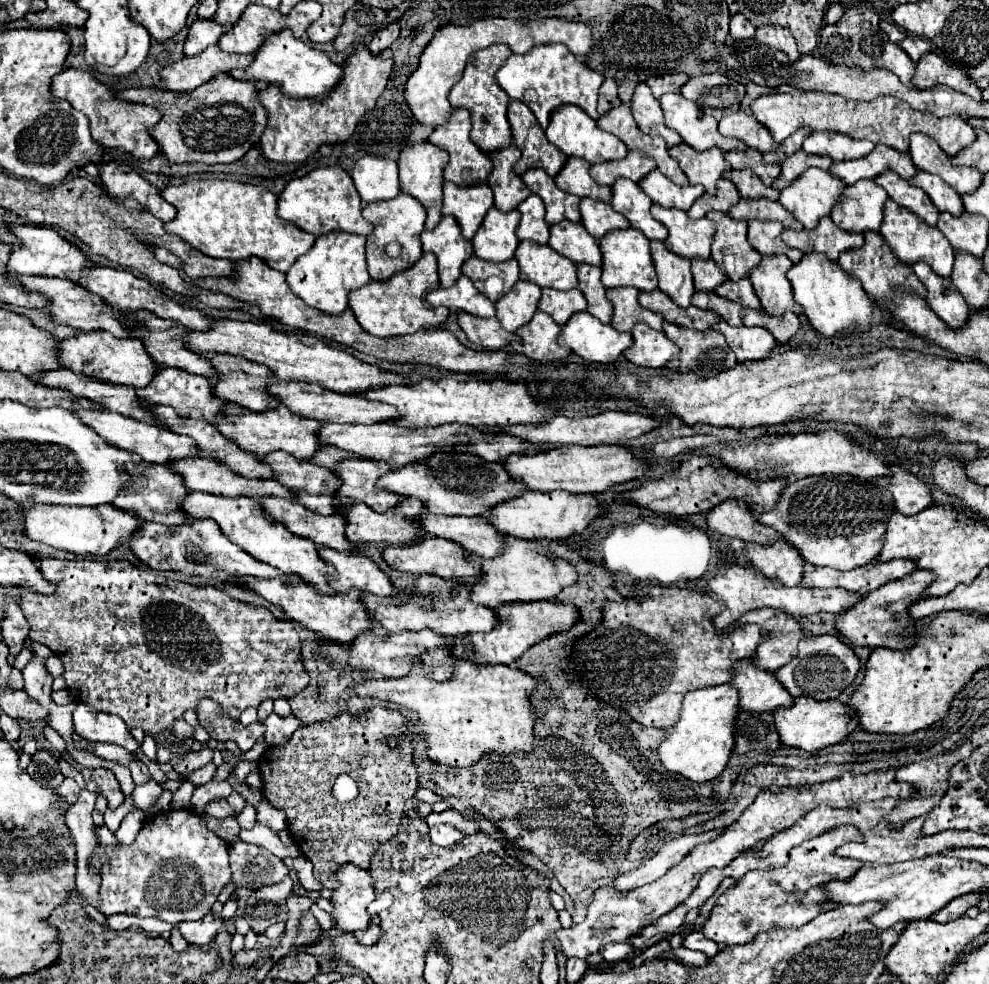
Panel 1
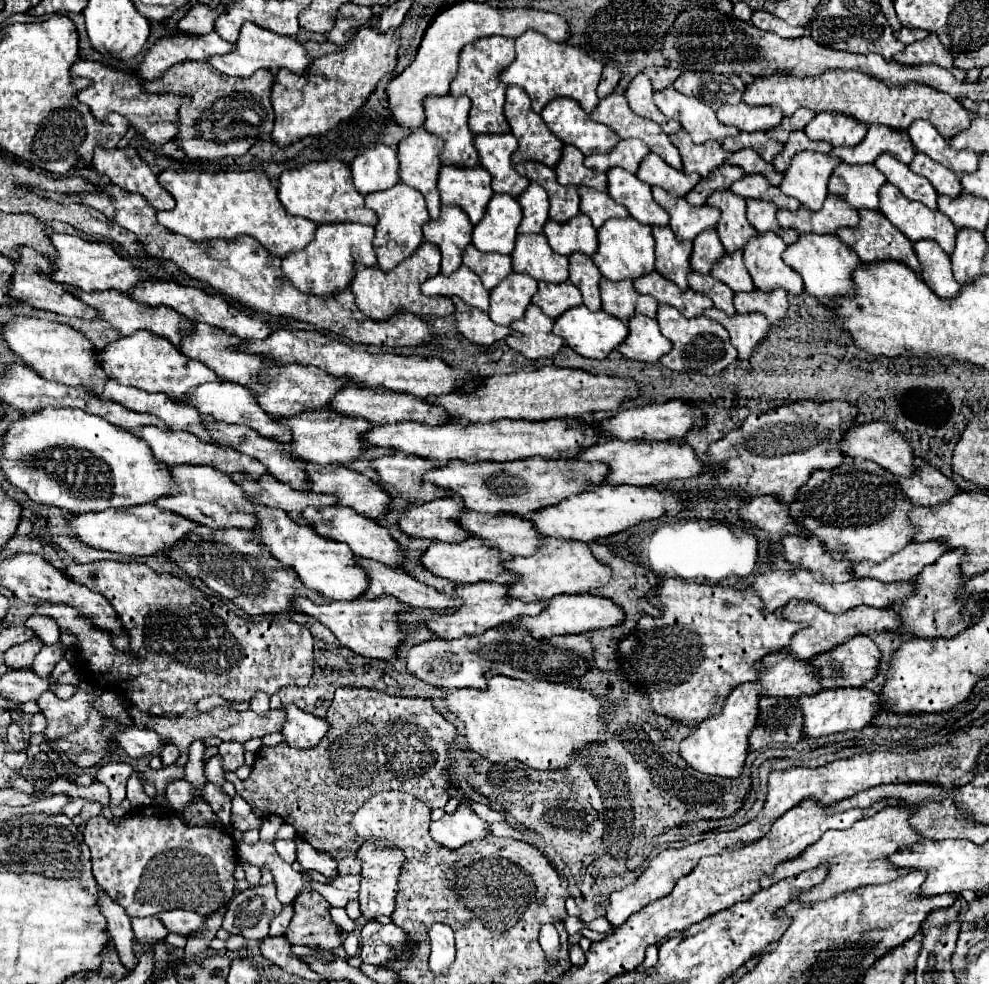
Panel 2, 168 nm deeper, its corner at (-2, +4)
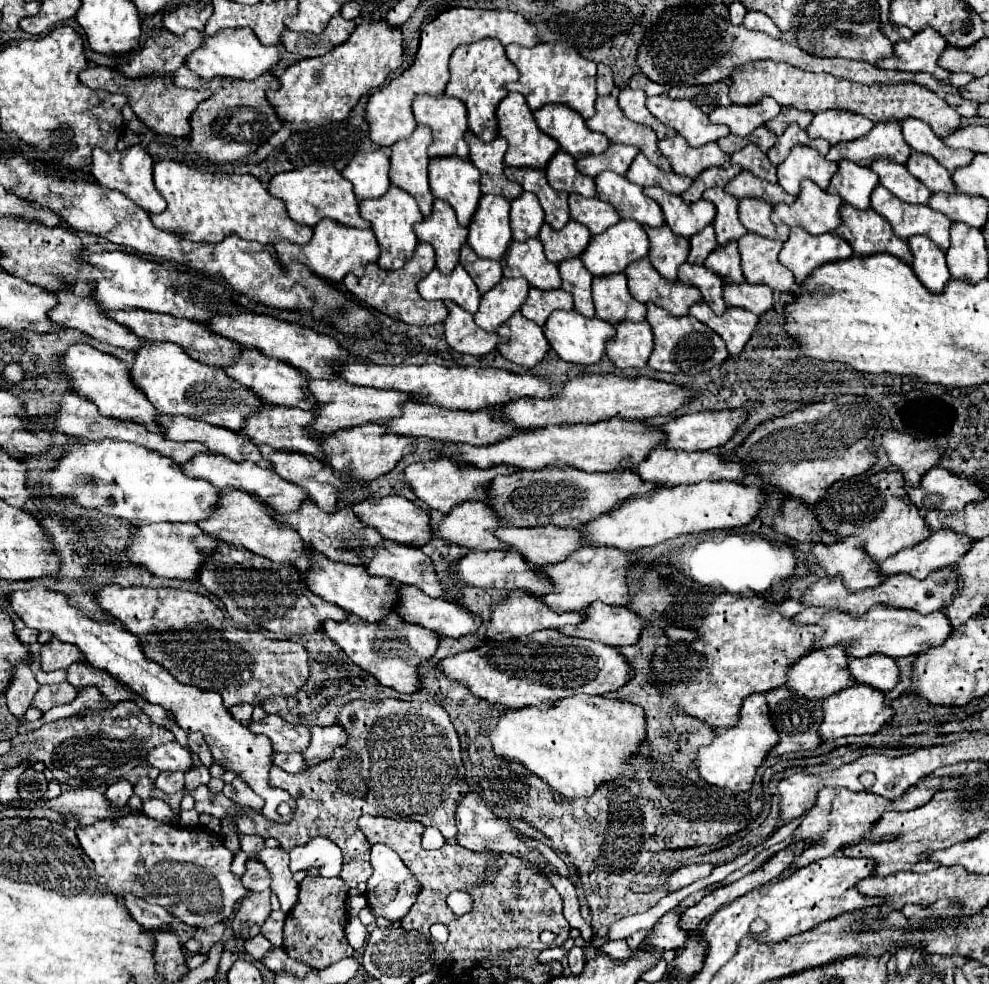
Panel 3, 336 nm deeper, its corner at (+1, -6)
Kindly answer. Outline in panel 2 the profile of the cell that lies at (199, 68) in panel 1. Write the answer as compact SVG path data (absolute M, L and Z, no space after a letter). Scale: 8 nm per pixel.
M216 32L200 38L192 36L168 36L160 38L140 64L140 76L144 80L158 80L168 68L188 60L210 60L216 54L228 54L236 46L222 40Z

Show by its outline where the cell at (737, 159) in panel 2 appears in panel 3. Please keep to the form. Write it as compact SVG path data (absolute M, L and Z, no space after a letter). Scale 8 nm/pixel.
M749 144L743 150L737 150L731 156L733 164L739 164L743 170L751 170L755 176L765 178L769 182L777 182L777 168L771 164L771 160L767 158L767 154L761 152L759 146Z

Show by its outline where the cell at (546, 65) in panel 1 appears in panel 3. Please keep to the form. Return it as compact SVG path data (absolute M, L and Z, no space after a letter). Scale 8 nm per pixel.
M539 42L539 46L533 48L509 44L505 50L507 58L521 72L521 78L513 84L507 84L507 90L523 94L531 110L541 108L543 104L565 104L577 110L585 120L595 114L595 62L583 58L565 42Z

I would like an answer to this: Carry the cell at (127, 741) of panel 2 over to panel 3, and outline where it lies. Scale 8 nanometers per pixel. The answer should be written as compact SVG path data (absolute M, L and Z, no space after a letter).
M173 740L151 750L147 756L147 762L159 770L187 772L193 766L193 756L187 748L183 748L179 742Z

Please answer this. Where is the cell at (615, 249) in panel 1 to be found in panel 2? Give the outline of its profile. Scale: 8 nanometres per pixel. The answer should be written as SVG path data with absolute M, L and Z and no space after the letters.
M622 218L622 220L608 220L598 230L598 252L592 256L594 264L600 268L600 274L608 280L636 280L640 276L646 276L654 272L654 238L652 228L646 224L640 224L634 218Z

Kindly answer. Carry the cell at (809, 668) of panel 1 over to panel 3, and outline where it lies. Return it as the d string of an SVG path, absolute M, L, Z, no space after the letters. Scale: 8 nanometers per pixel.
M871 654L867 658L853 658L849 670L859 684L869 684L883 692L889 692L899 682L899 668L893 658L883 654Z

